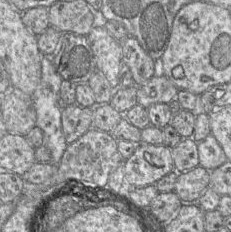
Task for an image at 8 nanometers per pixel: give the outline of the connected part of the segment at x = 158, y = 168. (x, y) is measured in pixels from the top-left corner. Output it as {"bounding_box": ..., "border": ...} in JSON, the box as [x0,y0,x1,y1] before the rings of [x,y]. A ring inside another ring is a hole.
{"bounding_box":[123,143,174,187],"border":[[[138,143],[135,152],[123,161],[126,187],[154,185],[174,171],[172,148]]]}

